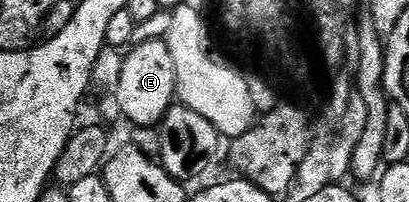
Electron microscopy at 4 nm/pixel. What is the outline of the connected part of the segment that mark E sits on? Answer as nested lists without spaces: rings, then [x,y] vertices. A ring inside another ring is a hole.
[[[167,40],[147,41],[127,50],[114,96],[119,112],[124,112],[125,119],[133,126],[159,126],[166,111],[176,101],[174,59],[170,59]]]

